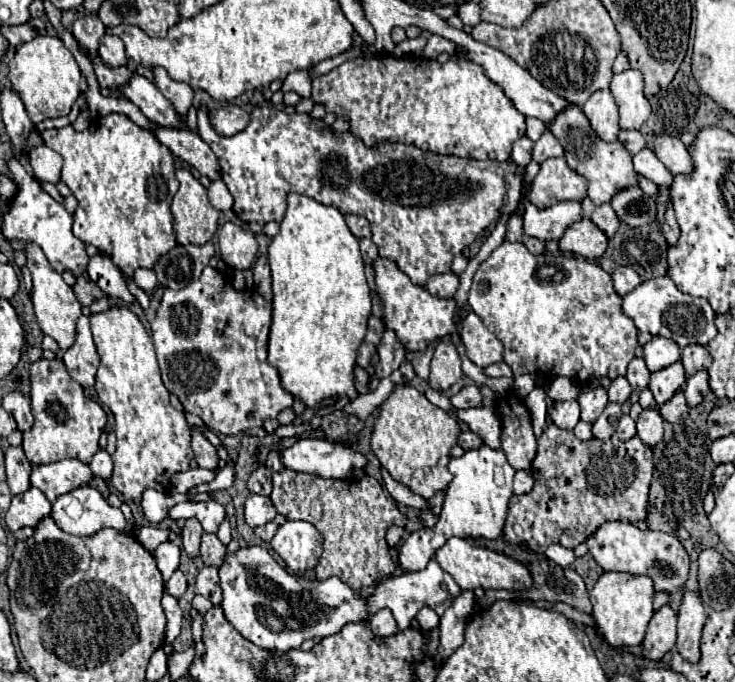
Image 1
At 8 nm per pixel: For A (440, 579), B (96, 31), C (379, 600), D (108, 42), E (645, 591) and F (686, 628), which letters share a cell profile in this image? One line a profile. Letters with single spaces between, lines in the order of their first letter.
A C
B
D
E
F

